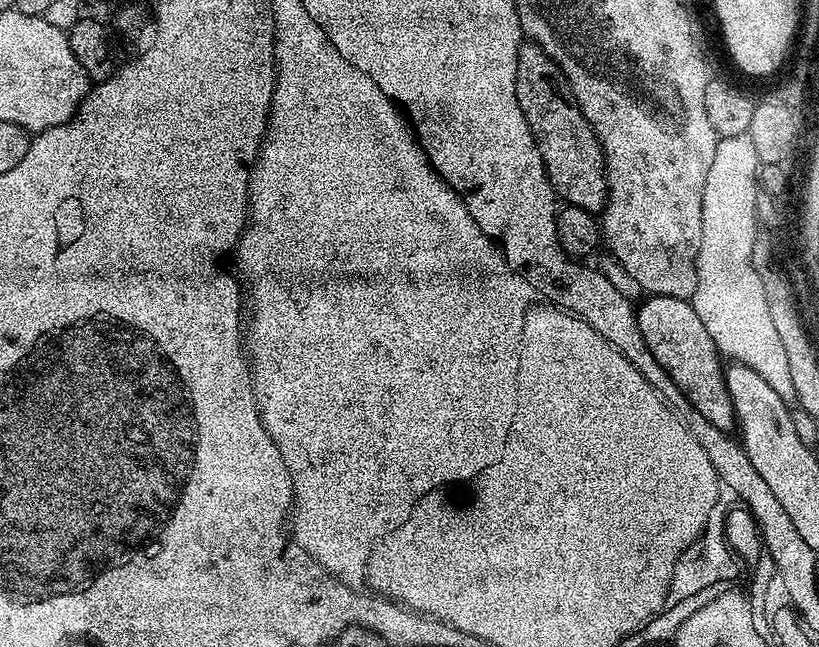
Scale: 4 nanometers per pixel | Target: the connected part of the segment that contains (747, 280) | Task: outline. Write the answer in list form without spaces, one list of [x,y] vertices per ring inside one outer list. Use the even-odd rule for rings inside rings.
[[[724,138],[716,145],[714,166],[710,166],[706,190],[702,194],[702,242],[696,259],[698,286],[690,299],[694,310],[698,310],[698,318],[702,318],[702,323],[706,325],[710,338],[714,338],[721,357],[750,366],[750,370],[762,374],[762,378],[766,378],[766,382],[770,382],[770,386],[774,386],[774,390],[778,390],[778,394],[786,401],[786,394],[782,394],[782,372],[768,372],[768,348],[764,348],[766,312],[764,308],[754,308],[754,302],[756,306],[762,304],[754,294],[754,288],[760,281],[753,275],[752,268],[748,268],[748,232],[752,232],[752,220],[746,214],[752,210],[753,204],[750,172],[752,166],[760,164],[760,159],[756,152],[749,151],[749,165],[738,165],[738,144],[737,139]],[[726,196],[733,197],[732,206],[738,208],[738,220],[742,220],[738,222],[742,226],[730,228],[730,232],[722,232],[722,208]]]

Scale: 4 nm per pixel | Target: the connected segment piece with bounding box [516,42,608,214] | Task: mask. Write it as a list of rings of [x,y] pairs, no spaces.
[[[531,42],[521,43],[516,75],[518,106],[522,106],[526,114],[526,122],[534,134],[538,154],[542,154],[550,186],[564,204],[573,204],[587,212],[600,214],[608,203],[608,171],[604,168],[604,151],[582,110],[561,87],[563,84],[562,70],[552,61],[550,54],[542,50],[542,46]]]

